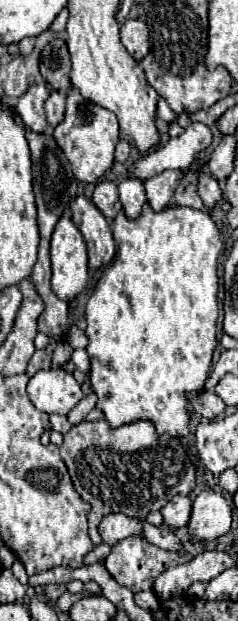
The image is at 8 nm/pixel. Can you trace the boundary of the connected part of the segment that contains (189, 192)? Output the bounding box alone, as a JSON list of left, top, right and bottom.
[173,172,205,210]

